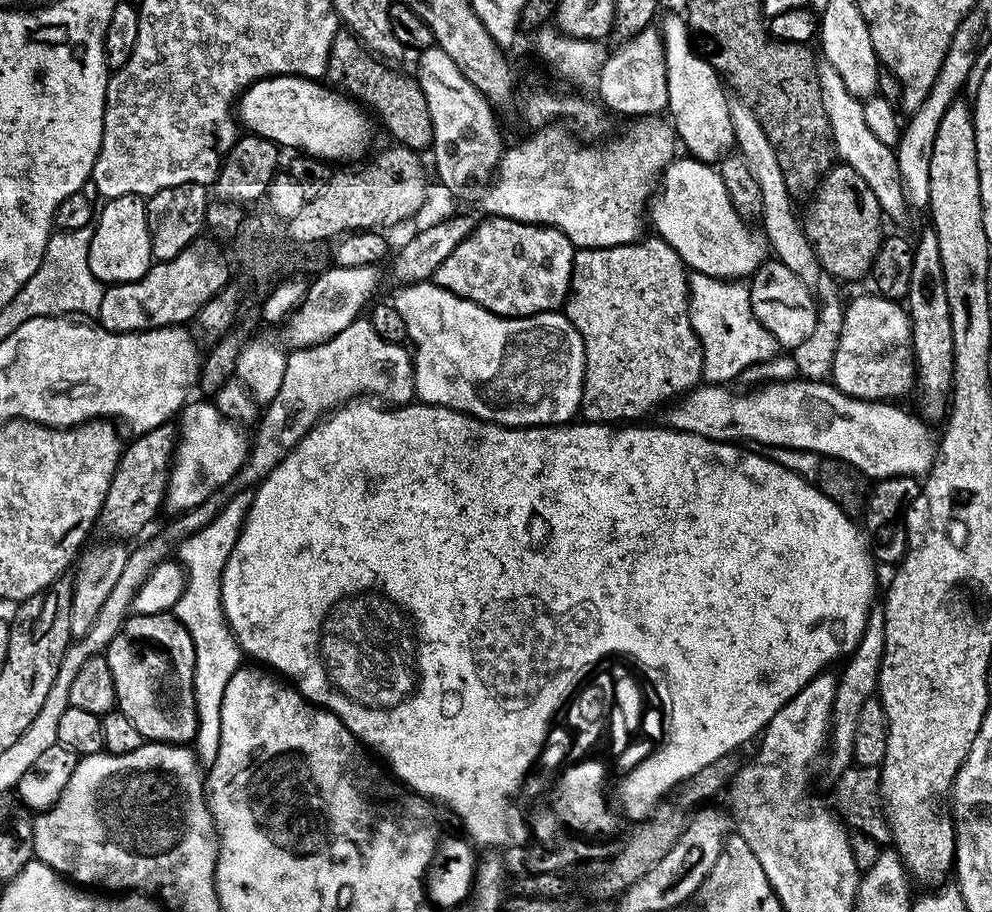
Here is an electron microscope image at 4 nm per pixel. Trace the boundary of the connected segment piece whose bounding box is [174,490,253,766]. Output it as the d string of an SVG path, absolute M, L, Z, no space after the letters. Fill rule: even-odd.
M236 490L233 493L228 501L226 499L223 501L220 512L212 520L212 523L179 541L180 556L178 555L178 560L186 573L186 579L184 592L178 598L174 615L177 620L182 622L182 626L186 626L186 630L194 642L194 654L196 655L194 686L196 687L196 713L198 714L194 751L197 760L204 766L215 764L218 758L218 746L222 738L222 694L226 694L226 682L230 682L232 675L242 667L240 645L236 643L235 636L228 629L228 621L225 620L224 611L220 605L220 575L230 558L230 550L234 550L234 542L238 538L240 527L244 525L248 508L252 505L253 493L248 490Z

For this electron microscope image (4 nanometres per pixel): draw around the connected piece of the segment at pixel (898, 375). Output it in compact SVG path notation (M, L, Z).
M874 292L862 294L845 305L830 373L840 392L860 400L892 400L911 393L915 385L912 324L907 309L895 300Z

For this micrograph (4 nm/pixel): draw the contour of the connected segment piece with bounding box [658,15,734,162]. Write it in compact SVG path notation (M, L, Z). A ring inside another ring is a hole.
M683 15L666 17L664 25L659 25L658 31L663 37L665 68L668 71L667 111L672 112L670 120L679 143L683 147L685 144L692 151L689 153L697 160L719 161L734 144L734 130L728 109L729 97L724 96L726 90L721 77L701 53L700 57L692 49L693 37Z

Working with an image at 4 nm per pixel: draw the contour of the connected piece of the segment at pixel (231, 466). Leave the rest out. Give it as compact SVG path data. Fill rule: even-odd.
M199 399L185 403L178 416L176 454L172 458L172 470L168 474L166 497L167 511L169 509L172 514L188 512L216 494L219 488L231 485L248 457L249 433L244 433L247 431L225 418L216 409L215 403Z

